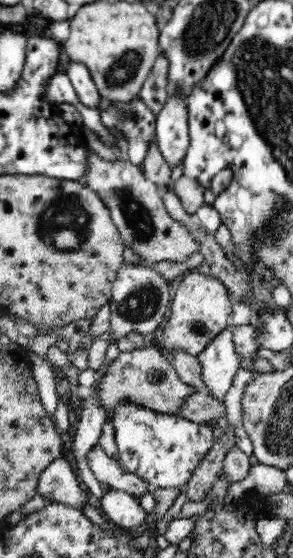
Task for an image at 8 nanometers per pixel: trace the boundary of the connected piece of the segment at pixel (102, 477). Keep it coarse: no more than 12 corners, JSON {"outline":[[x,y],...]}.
{"outline":[[99,444],[85,459],[101,484],[146,494],[146,481],[128,473]]}

